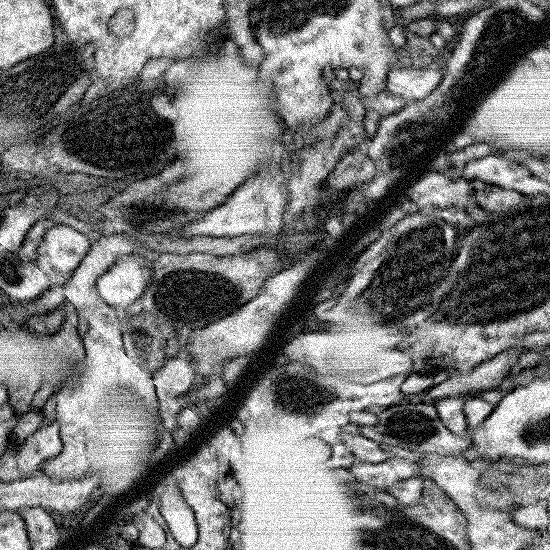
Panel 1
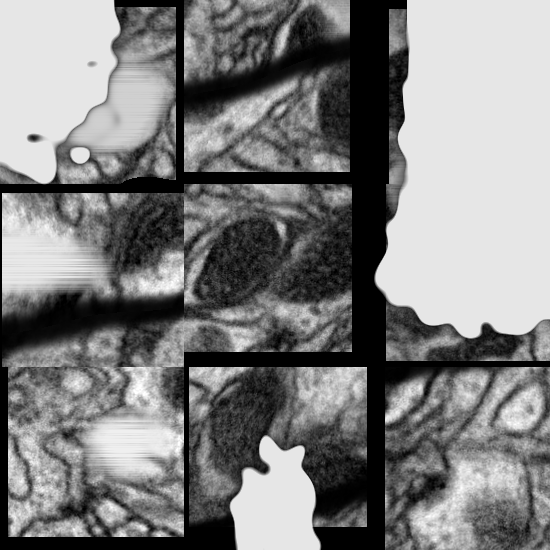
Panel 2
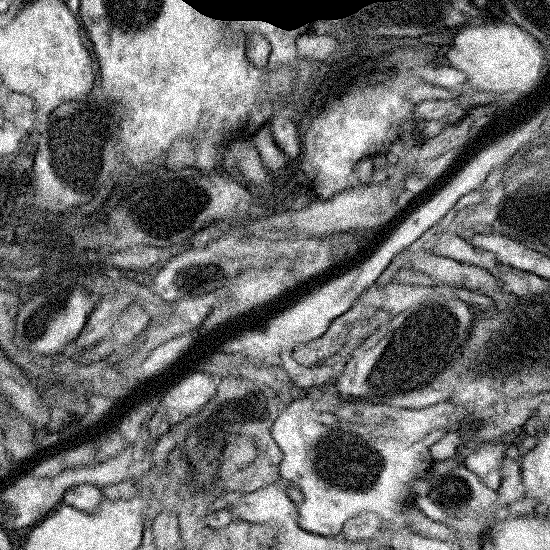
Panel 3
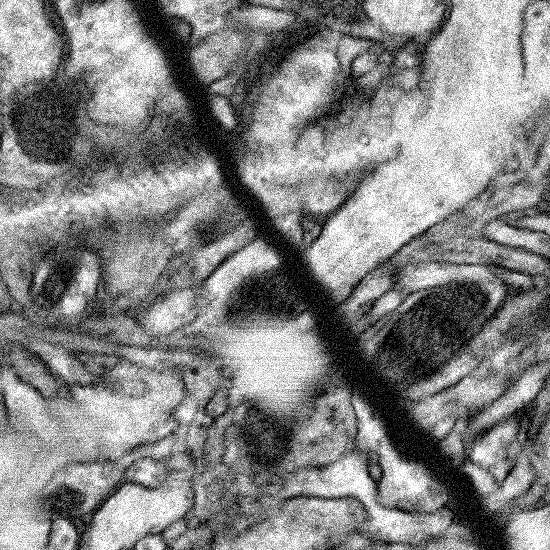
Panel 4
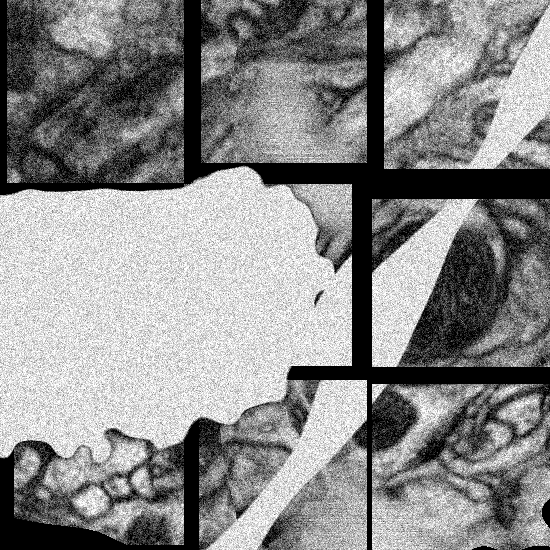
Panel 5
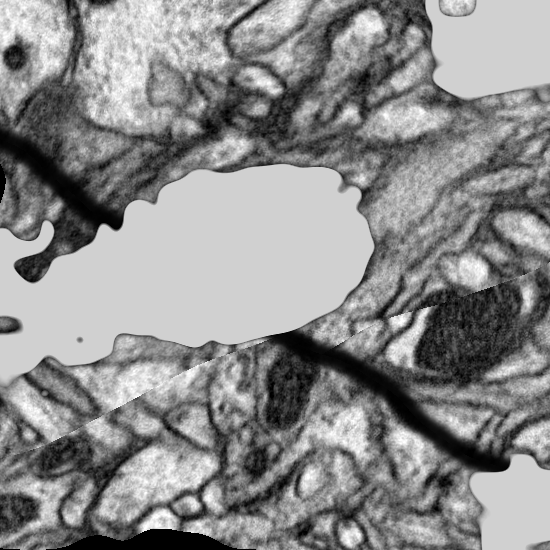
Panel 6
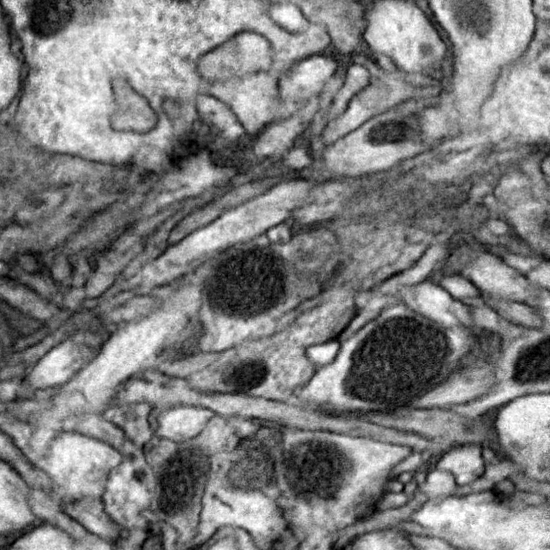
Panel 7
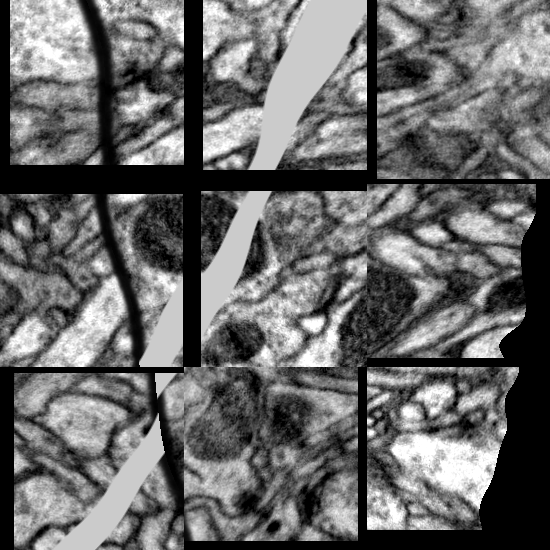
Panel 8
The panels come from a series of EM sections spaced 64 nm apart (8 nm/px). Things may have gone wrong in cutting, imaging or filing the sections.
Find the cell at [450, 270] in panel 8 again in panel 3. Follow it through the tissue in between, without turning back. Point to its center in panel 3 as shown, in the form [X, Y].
[394, 298]

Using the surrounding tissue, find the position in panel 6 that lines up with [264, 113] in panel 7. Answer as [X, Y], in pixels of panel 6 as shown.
[311, 67]

